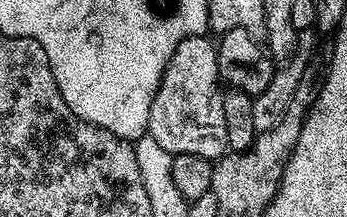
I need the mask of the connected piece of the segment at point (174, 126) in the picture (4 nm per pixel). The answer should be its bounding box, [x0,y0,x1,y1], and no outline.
[148,34,228,160]

